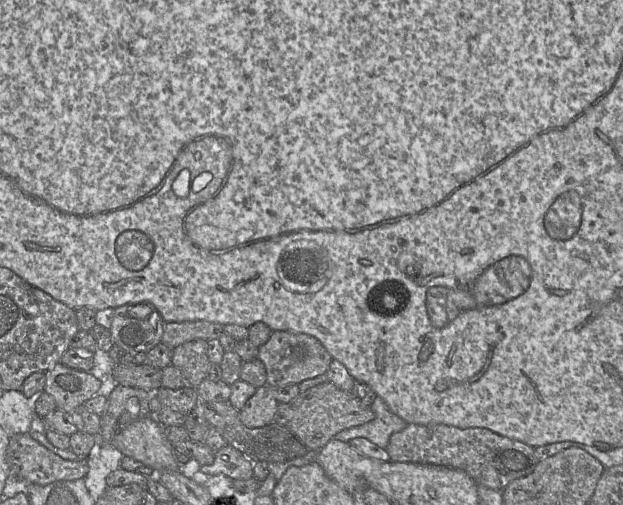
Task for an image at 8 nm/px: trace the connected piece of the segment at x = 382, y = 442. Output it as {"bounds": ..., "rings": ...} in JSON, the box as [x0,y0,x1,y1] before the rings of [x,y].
{"bounds":[333,396,408,450],"rings":[[[376,396],[371,408],[375,413],[373,420],[342,430],[333,439],[349,442],[351,439],[362,437],[386,450],[390,437],[403,430],[408,424],[394,414],[379,396]]]}

